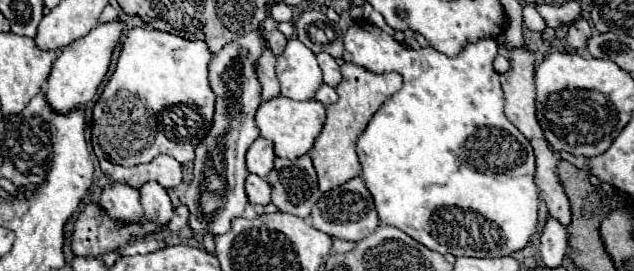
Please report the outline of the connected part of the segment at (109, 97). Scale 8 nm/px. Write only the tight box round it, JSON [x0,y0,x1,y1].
[92,28,214,166]

